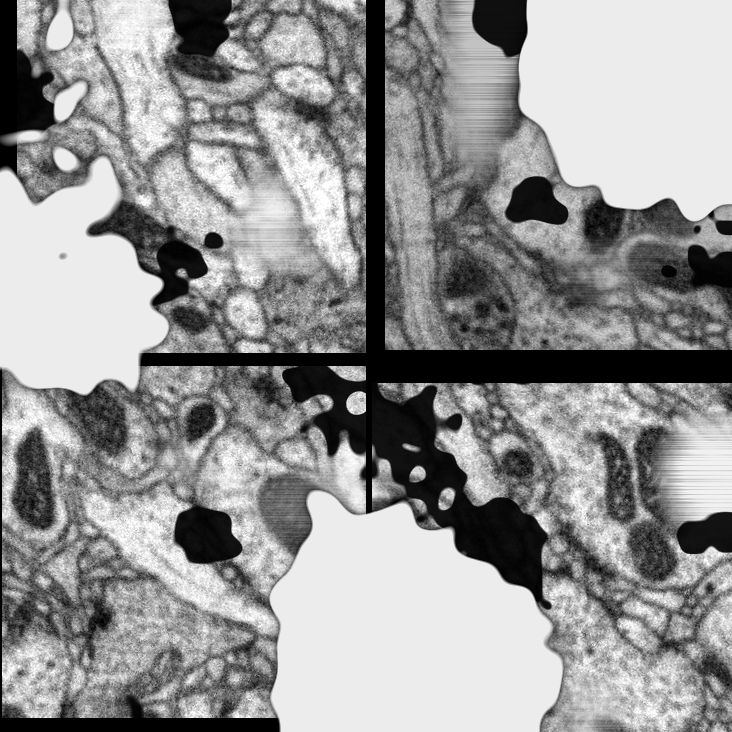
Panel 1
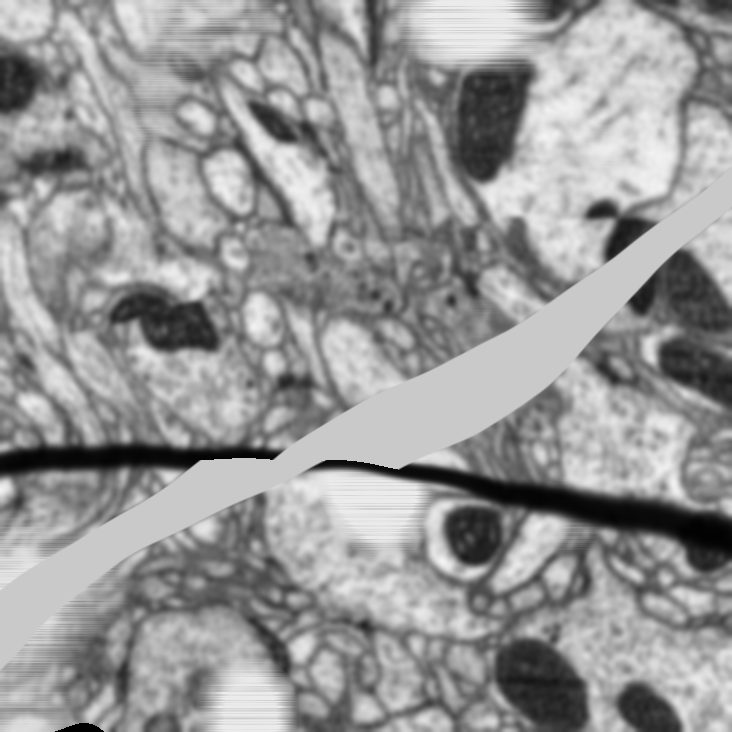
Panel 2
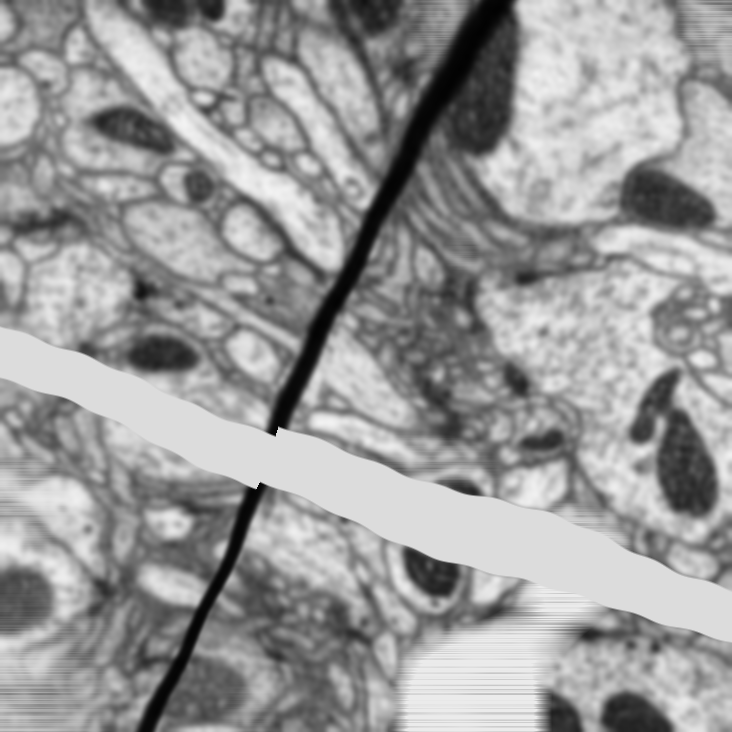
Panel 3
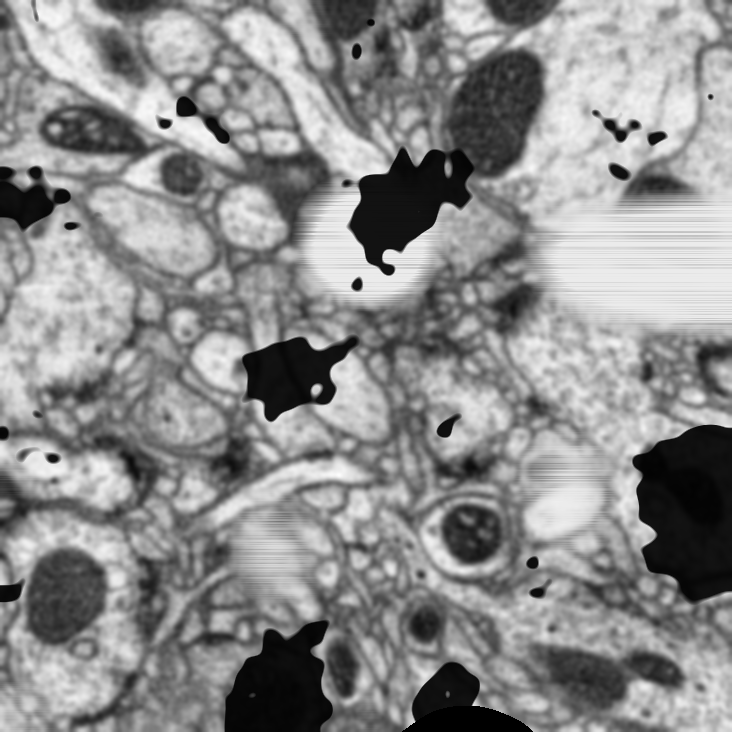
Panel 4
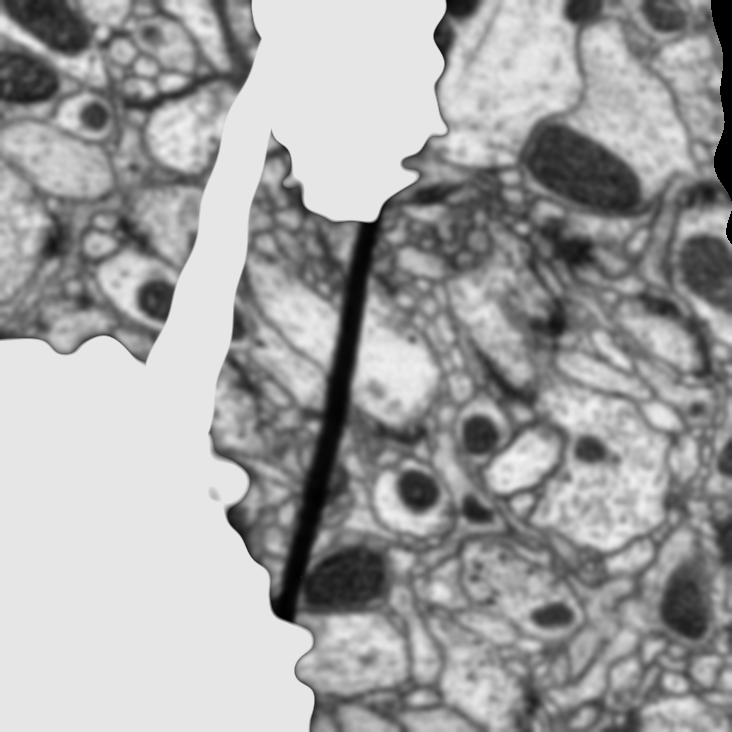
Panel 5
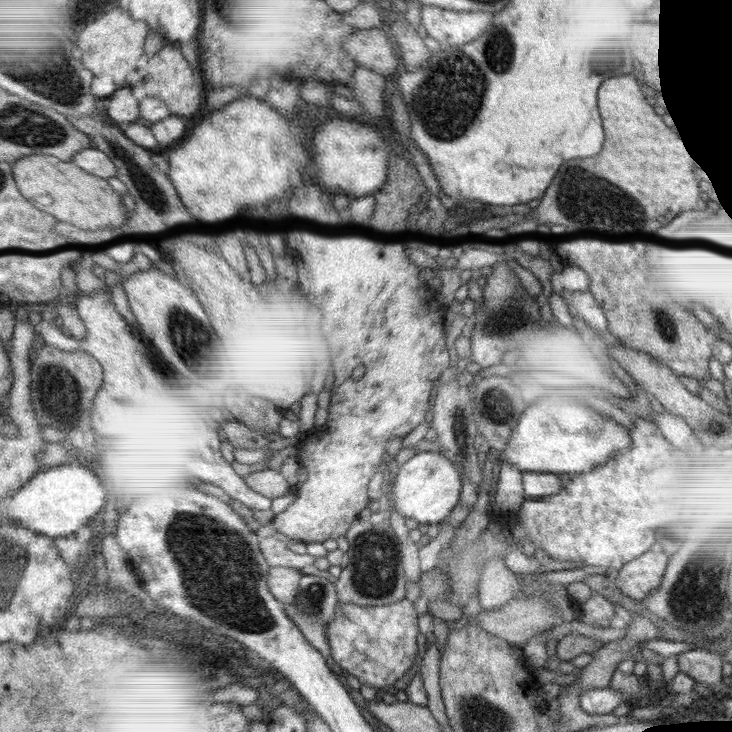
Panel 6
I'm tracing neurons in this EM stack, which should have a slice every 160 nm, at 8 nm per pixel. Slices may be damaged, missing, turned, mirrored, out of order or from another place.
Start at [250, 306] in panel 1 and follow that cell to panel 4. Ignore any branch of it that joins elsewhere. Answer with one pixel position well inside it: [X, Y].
[226, 360]

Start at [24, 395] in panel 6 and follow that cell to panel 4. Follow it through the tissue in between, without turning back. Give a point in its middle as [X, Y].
[77, 581]

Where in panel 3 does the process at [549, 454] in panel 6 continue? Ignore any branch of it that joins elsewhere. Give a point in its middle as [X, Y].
[525, 494]

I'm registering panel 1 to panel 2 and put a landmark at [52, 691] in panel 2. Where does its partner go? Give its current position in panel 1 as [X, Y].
[11, 645]

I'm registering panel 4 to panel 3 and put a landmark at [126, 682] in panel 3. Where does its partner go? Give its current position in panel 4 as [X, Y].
[182, 662]

